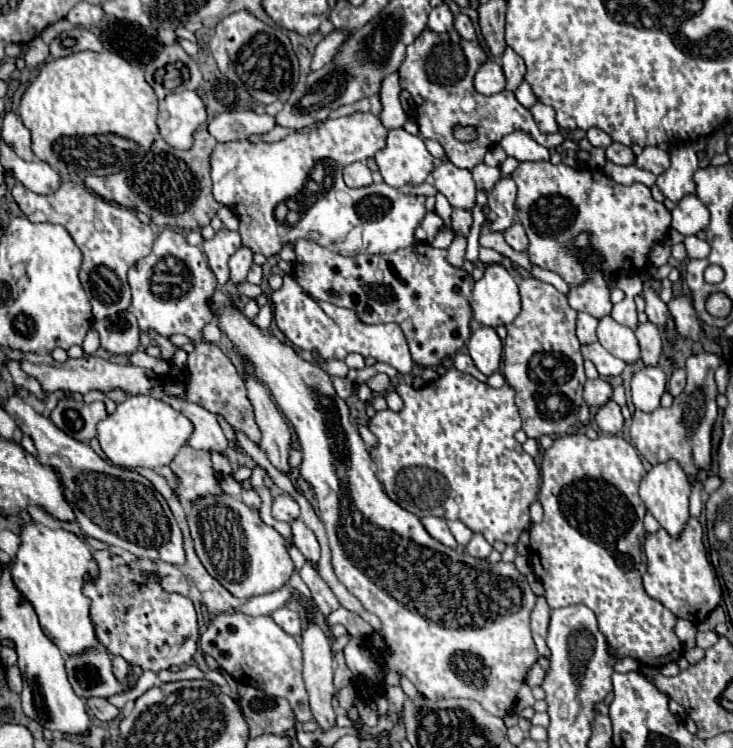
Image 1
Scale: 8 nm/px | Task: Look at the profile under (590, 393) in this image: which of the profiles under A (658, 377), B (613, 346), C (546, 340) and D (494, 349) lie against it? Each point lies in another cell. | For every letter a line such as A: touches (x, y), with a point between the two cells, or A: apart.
A: apart
B: apart
C: touches (584, 398)
D: apart

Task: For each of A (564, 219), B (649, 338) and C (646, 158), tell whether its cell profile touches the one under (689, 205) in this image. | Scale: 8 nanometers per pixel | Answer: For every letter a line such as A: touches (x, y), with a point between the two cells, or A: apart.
A: touches (670, 219)
B: apart
C: apart

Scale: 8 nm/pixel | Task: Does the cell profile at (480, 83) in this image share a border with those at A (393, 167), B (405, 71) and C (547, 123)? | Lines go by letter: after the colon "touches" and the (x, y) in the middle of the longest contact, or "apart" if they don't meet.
A: apart
B: touches (475, 87)
C: apart

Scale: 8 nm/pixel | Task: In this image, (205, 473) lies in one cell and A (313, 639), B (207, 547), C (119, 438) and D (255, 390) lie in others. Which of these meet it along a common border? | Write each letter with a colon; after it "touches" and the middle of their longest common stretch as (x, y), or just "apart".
A: apart
B: touches (206, 495)
C: touches (177, 453)
D: apart

